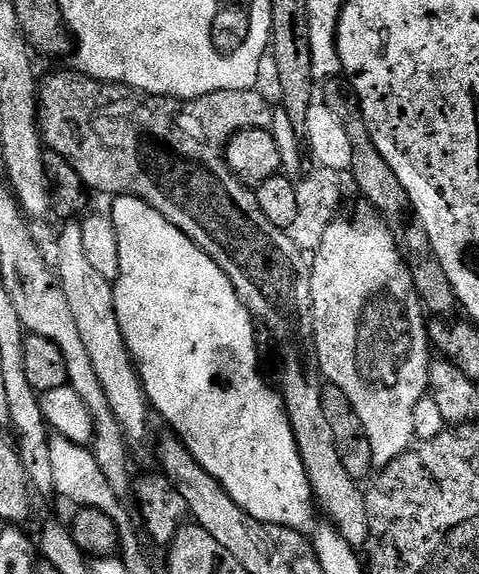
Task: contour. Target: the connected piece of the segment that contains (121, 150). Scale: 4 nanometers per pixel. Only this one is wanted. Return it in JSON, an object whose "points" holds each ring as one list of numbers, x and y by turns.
{"points":[[70,70,59,71,56,75,49,76,44,83,42,80,37,87,39,134,46,150,60,154,68,162,68,165,76,170,78,177,83,182,83,186,92,192,93,190,100,191,103,195,111,195,110,197,132,195,141,201,145,201,153,209,157,209,157,213,161,213,161,217,165,217,165,221,169,221,177,229,181,229,181,233,185,233,185,237,189,237,197,244,222,269,225,277,229,277,229,281,233,285,235,292,238,293,239,299,249,309,251,318,258,321,262,326,264,323,267,326,268,333,275,338,275,343,279,346,279,359,283,362,283,387,281,386,283,407,287,411,289,425,293,429,293,437,297,441,297,449,301,453,301,461,305,465,305,473,309,477,309,485,315,495,318,510,322,514,324,511,328,515,324,516,351,548,366,548,367,539,371,535,369,513,367,512,367,496,364,488,360,486,357,480,349,477,349,473,345,473,345,465,341,465,341,457,337,457,337,445,333,445,333,433,329,430,329,420,325,418,325,408,321,406,321,393,325,386,325,380,319,369,319,358,315,348,315,319,311,315,311,273,308,260,306,258,303,260,303,255,299,252,298,245,287,236,290,234,284,228,273,225,269,221,269,217,265,217,265,213,261,213,261,205,257,205,257,197,254,190,227,168,227,157,225,154,227,142,238,131,246,131,249,128,268,130,272,125,272,117,275,112,274,106,262,99,254,88,249,90,218,90,217,93,209,93,193,99,171,99,168,95,144,95,142,91,132,91,131,88,125,87,121,83,101,83,97,79,90,79,88,75,82,74,78,70]]}

